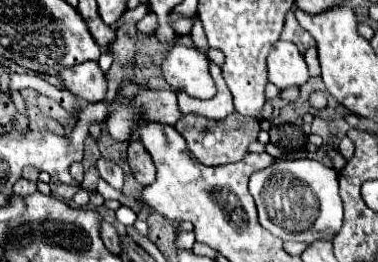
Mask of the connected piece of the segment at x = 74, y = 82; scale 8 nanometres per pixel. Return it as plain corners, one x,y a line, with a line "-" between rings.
86,61
74,67
62,69
58,77
66,85
66,89
78,99
84,99
88,103
98,103
104,99
106,77
100,71
96,61

